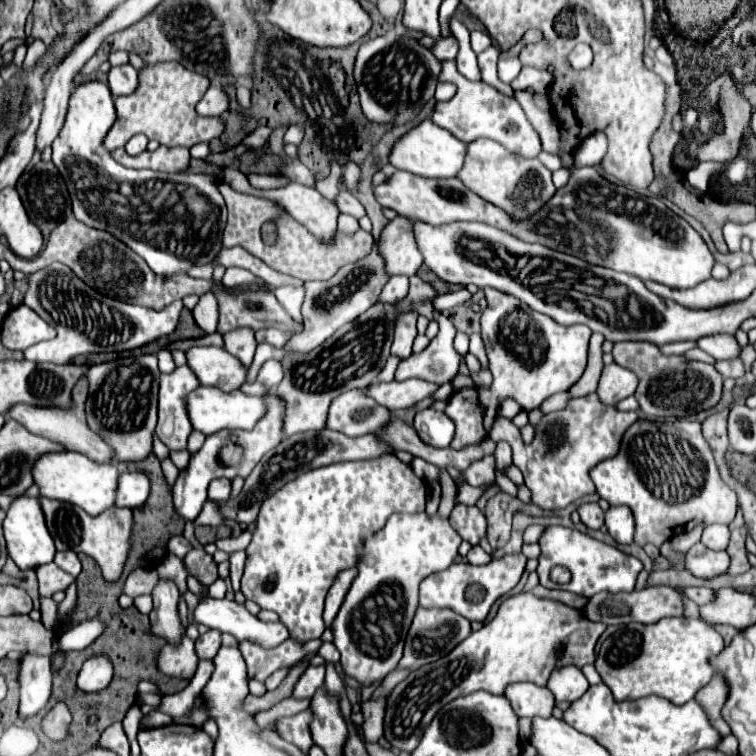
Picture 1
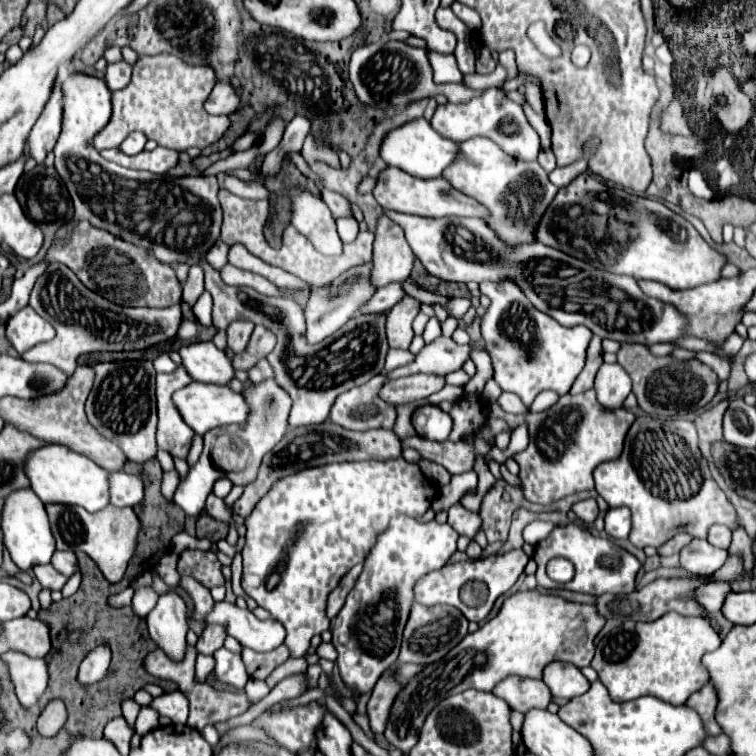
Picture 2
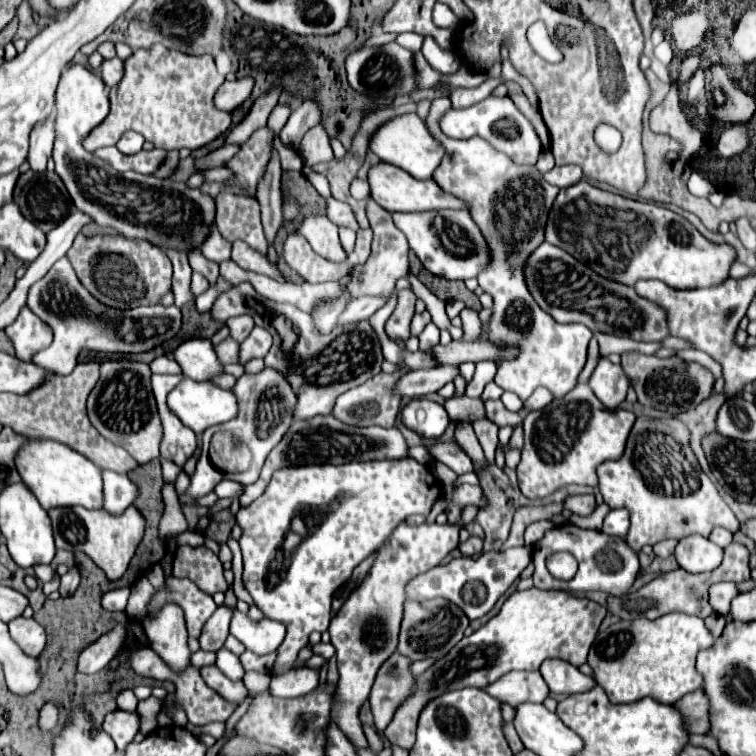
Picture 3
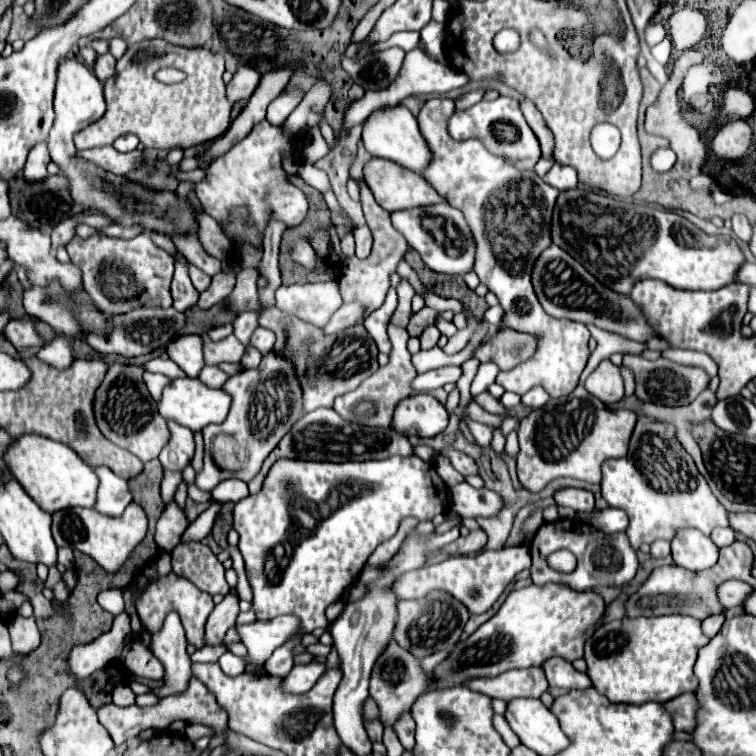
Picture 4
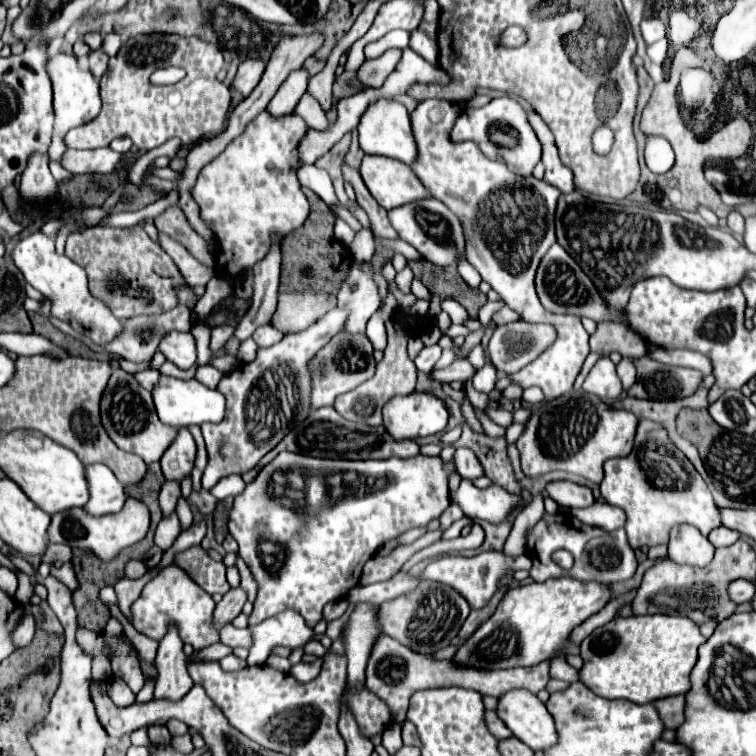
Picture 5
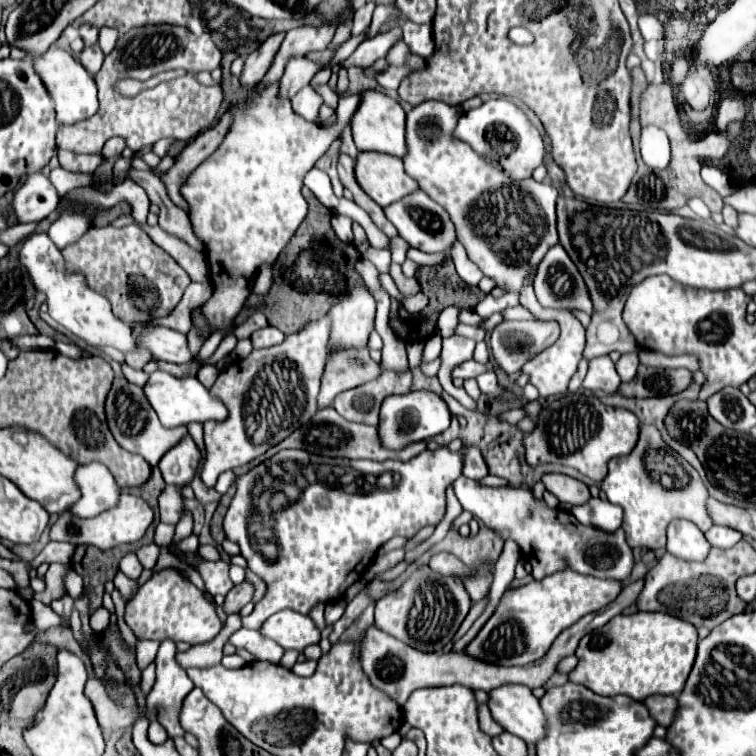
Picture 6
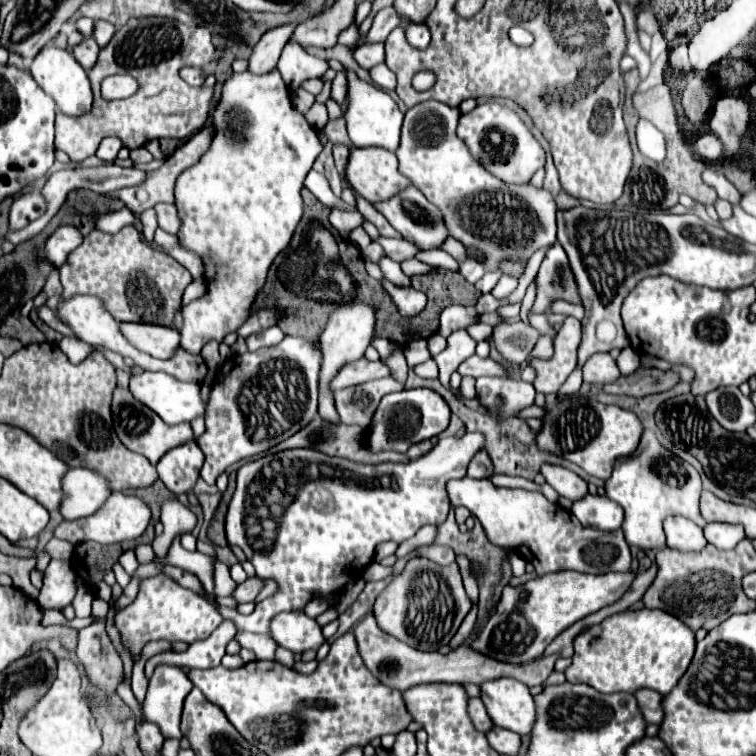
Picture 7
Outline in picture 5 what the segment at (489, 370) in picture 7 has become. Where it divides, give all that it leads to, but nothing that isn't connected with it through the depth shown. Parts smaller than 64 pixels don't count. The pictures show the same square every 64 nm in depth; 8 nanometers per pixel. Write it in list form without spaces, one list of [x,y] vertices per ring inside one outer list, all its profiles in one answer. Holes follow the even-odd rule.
[[[456,360],[452,362],[448,368],[444,370],[436,370],[432,372],[432,378],[436,378],[438,382],[454,382],[454,380],[470,380],[474,376],[474,368],[468,360]]]

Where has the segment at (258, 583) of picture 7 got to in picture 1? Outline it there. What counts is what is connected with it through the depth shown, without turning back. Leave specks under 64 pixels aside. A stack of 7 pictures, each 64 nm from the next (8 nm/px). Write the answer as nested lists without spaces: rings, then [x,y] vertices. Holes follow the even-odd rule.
[[[208,630],[196,640],[196,654],[200,660],[212,660],[222,646],[222,632],[220,630]]]

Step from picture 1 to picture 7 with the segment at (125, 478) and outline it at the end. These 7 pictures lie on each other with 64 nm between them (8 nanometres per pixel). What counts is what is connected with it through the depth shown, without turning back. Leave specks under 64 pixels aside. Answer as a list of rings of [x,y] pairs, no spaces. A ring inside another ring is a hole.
[[[68,468],[62,488],[64,500],[58,510],[64,520],[78,520],[94,514],[112,494],[104,476],[88,468]]]

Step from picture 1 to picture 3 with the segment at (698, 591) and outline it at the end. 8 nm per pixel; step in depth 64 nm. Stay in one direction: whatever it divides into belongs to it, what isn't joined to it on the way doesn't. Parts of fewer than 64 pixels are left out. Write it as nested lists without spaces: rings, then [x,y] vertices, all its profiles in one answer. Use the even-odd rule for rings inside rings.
[[[720,582],[714,584],[710,588],[710,604],[714,606],[714,610],[722,616],[726,616],[730,612],[730,602],[736,598],[736,594],[740,594],[738,586],[734,582]]]

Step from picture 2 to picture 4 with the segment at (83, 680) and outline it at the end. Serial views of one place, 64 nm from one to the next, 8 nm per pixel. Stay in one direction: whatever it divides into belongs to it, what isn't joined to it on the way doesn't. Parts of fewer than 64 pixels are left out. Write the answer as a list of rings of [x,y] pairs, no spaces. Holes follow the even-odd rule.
[[[122,612],[120,616],[114,618],[114,626],[110,632],[98,636],[90,644],[80,644],[72,646],[70,656],[68,656],[68,672],[70,676],[82,680],[92,676],[96,670],[102,666],[108,666],[116,658],[120,658],[120,652],[130,636],[132,628],[128,622],[128,616]]]

